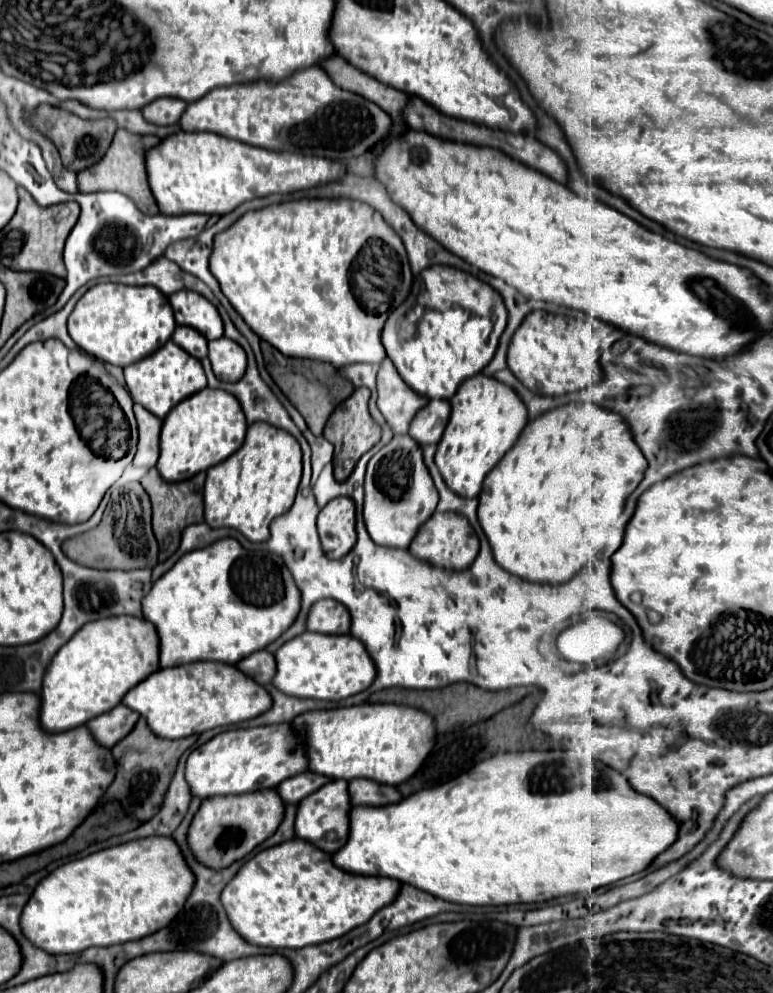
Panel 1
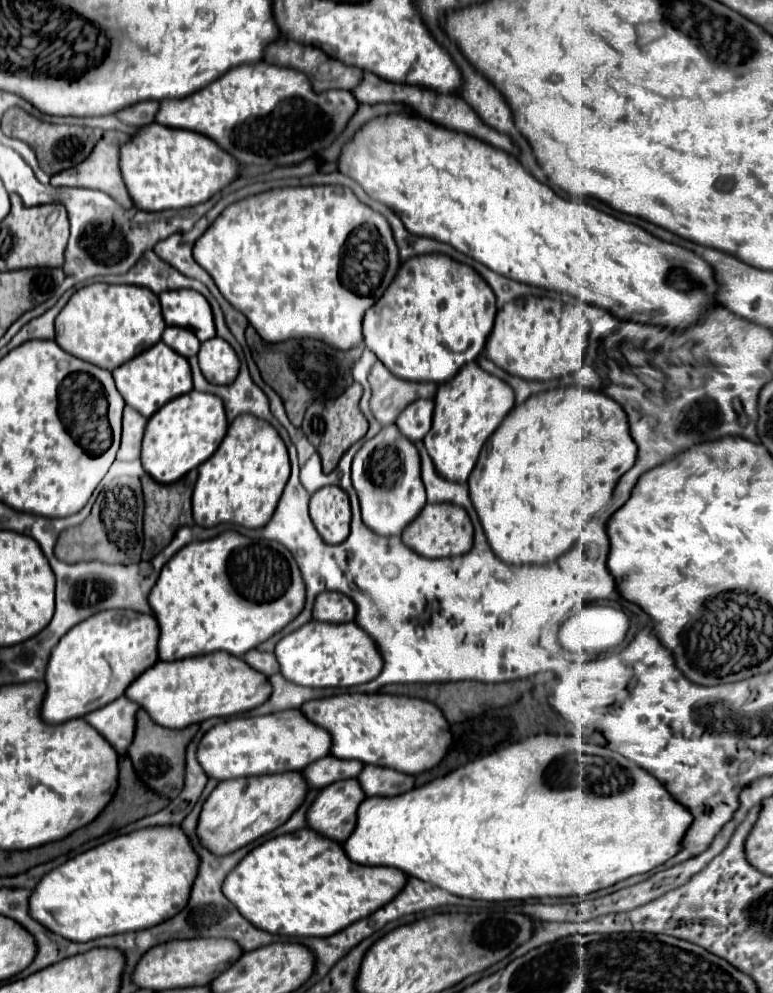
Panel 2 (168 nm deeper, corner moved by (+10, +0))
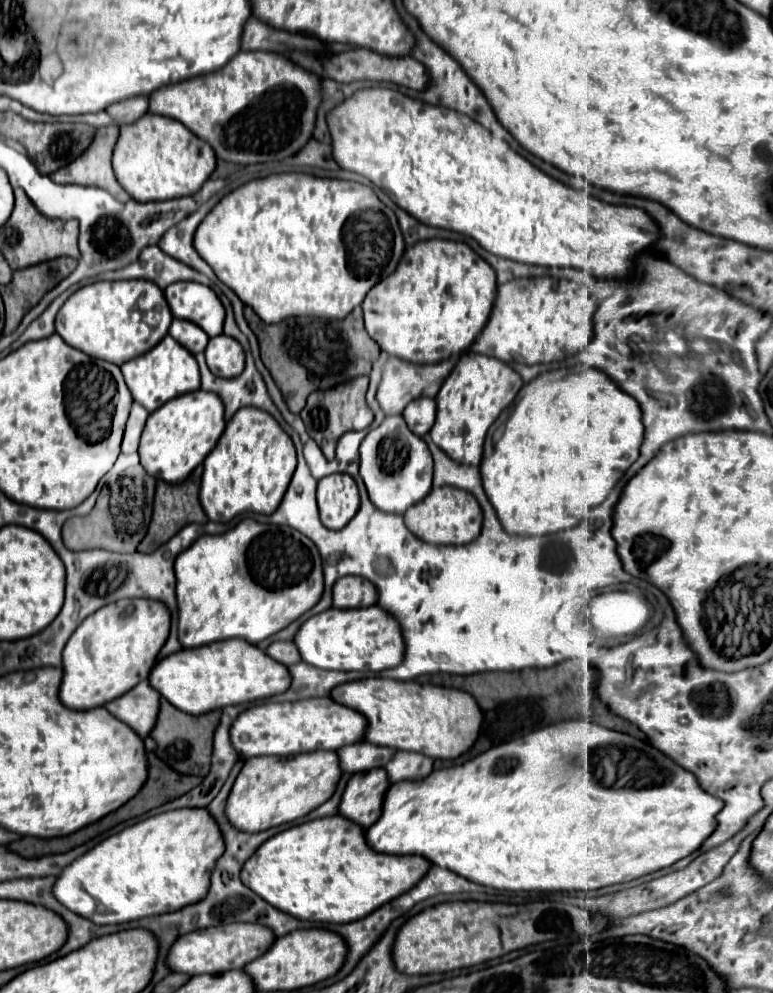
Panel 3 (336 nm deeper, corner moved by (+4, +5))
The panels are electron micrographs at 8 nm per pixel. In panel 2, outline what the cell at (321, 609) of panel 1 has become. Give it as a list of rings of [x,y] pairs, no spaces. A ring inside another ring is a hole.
[[[327,591],[317,595],[313,605],[313,619],[321,623],[351,623],[355,619],[355,605],[349,597]]]

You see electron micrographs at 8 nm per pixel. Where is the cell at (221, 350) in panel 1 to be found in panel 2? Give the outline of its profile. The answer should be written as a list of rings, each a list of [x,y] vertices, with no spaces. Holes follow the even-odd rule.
[[[215,337],[215,339],[201,343],[199,367],[205,375],[205,379],[209,379],[209,383],[229,385],[237,377],[239,359],[237,359],[233,347],[225,339]]]

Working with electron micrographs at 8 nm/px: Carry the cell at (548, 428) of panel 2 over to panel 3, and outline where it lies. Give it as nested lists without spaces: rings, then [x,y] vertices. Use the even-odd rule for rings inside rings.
[[[577,364],[573,368],[561,368],[561,370],[551,370],[551,372],[543,372],[537,378],[533,378],[531,382],[527,382],[519,394],[515,396],[515,402],[511,406],[511,414],[505,422],[505,430],[501,434],[501,438],[485,450],[483,460],[481,460],[481,478],[483,478],[483,488],[485,494],[489,498],[489,502],[493,504],[493,508],[497,510],[497,516],[503,524],[503,528],[511,534],[527,534],[527,536],[543,536],[543,534],[551,534],[551,532],[559,532],[559,530],[567,530],[577,526],[581,520],[585,520],[585,514],[591,506],[603,502],[611,488],[615,486],[615,482],[623,476],[623,472],[639,458],[639,448],[643,444],[643,436],[645,436],[645,426],[643,426],[643,418],[641,418],[641,408],[637,404],[637,400],[627,394],[625,390],[621,390],[605,372],[585,366],[585,364]]]

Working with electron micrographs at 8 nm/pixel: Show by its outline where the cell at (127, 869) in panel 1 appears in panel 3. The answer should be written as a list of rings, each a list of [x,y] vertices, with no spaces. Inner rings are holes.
[[[179,808],[145,818],[133,826],[127,826],[119,834],[109,836],[93,850],[71,862],[57,878],[53,894],[69,910],[75,910],[75,914],[83,914],[83,918],[91,918],[95,924],[123,924],[145,916],[175,912],[205,898],[215,862],[225,852],[223,834],[219,832],[219,824],[207,808]]]

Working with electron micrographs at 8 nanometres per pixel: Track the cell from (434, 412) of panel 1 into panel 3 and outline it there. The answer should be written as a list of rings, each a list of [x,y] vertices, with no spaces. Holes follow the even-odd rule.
[[[417,398],[403,410],[403,418],[409,430],[413,430],[417,436],[425,436],[435,424],[435,400]]]

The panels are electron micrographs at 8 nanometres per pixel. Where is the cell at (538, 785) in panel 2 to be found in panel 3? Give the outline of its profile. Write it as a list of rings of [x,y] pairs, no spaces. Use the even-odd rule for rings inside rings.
[[[567,720],[567,722],[557,722],[551,726],[545,726],[541,730],[535,730],[527,736],[499,744],[495,748],[489,748],[487,752],[475,756],[473,760],[469,760],[461,766],[433,770],[423,780],[395,782],[385,794],[381,818],[371,828],[367,828],[367,844],[373,850],[385,852],[385,854],[419,854],[419,856],[425,856],[435,866],[449,868],[471,882],[499,888],[499,890],[539,890],[539,892],[583,890],[583,892],[589,892],[589,890],[597,890],[597,888],[611,886],[611,884],[631,882],[631,880],[641,878],[649,872],[667,868],[671,864],[675,864],[677,860],[693,854],[715,832],[715,828],[717,828],[715,816],[719,814],[723,804],[725,802],[721,798],[705,792],[699,786],[695,774],[691,774],[689,770],[675,764],[671,758],[667,758],[667,754],[663,754],[661,750],[657,750],[649,742],[639,740],[639,738],[629,736],[629,734],[623,734],[623,732],[603,728],[603,726],[593,724],[589,720]]]

